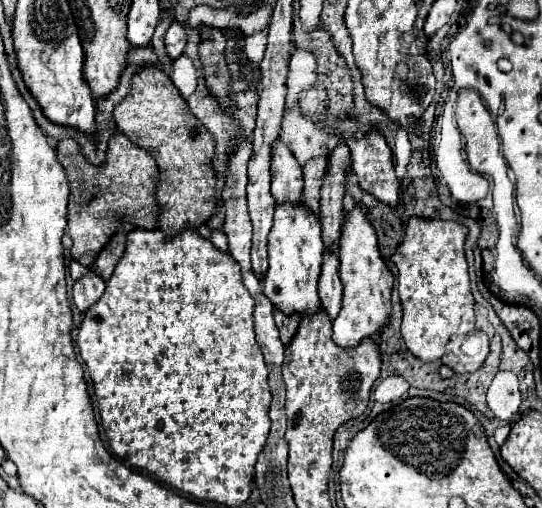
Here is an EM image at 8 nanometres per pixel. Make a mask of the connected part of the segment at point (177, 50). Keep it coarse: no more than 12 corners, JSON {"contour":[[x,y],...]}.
{"contour":[[179,21],[165,35],[167,55],[175,61],[187,45],[185,25]]}

